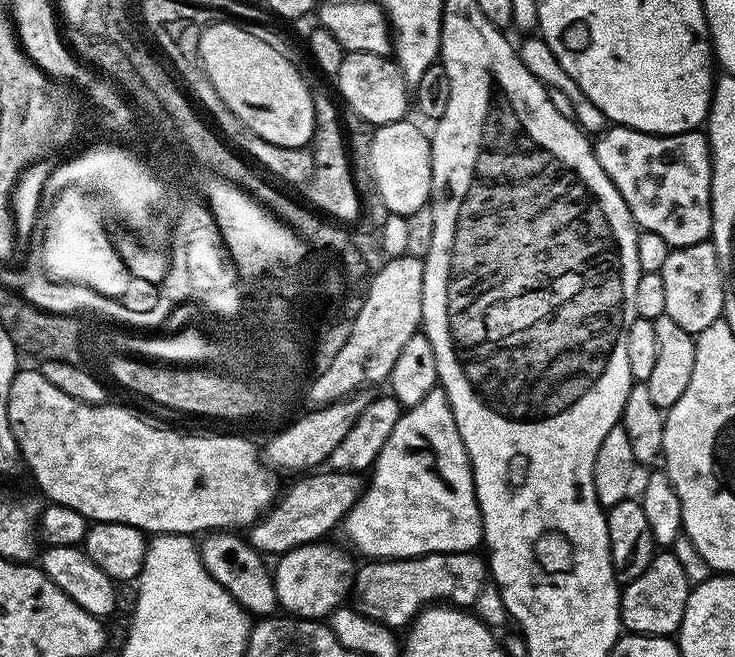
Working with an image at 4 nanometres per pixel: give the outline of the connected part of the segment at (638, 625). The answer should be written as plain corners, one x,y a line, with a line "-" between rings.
671,550
657,551
650,566
646,566
646,570
642,570
634,582
623,585
620,594
620,623
629,633
637,636
675,637
686,614
689,591
686,570
682,570
676,555

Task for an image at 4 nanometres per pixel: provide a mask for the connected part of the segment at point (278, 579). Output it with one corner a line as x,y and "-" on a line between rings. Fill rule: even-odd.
328,543
303,544
275,561
272,581
276,602
287,615
301,616
304,620
324,620
349,599
357,561
352,561
353,553
347,547

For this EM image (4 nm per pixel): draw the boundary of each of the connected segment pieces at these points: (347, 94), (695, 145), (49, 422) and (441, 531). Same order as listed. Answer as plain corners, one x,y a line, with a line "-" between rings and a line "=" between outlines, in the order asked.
345,52
342,66
338,66
334,77
335,91
345,100
347,111
366,118
374,126
398,122
410,112
410,86
404,81
402,70
395,59
378,54
=
608,126
595,137
594,151
643,231
658,234
672,248
694,246
711,237
712,150
703,131
657,136
655,132
=
38,370
32,372
17,371
14,382
10,386
10,398
8,399
8,421
10,430
16,439
16,445
20,447
20,454
26,468
32,471
36,484
49,497
51,503
70,506
70,510
78,510
78,514
85,516
89,522
109,524
129,524
142,529
145,534
207,534
213,530
244,530
256,523
273,504
276,503
282,492
277,473
269,470
263,459
261,449
256,448
252,440
244,436
191,436
188,432
175,432
172,428
159,428
148,420
143,420
136,412
123,408
120,404
109,402
106,404
87,404
70,398
70,394
62,394
58,386
50,386
46,378
=
438,386
430,390
418,406
401,411
394,430
390,430
390,438
386,438
386,446
382,446
370,469
370,479
360,500
344,517
342,531
349,540
347,543
368,560
409,560
411,556
431,552
470,552
481,547
480,539
484,536
480,512
482,504
478,499
474,468
454,422
448,395

